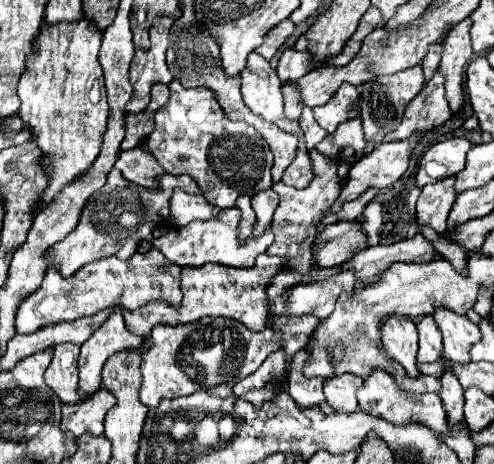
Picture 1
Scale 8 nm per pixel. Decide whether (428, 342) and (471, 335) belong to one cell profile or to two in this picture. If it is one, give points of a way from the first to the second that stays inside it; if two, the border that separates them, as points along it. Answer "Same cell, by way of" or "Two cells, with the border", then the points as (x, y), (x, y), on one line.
Two cells, with the border (432, 315), (433, 320), (437, 325), (437, 328), (439, 328), (442, 334), (443, 349), (441, 357)

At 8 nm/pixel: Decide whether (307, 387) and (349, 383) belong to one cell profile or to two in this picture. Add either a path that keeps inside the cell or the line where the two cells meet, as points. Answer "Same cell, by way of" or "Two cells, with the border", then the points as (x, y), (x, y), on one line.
Two cells, with the border (326, 379), (322, 389), (326, 398), (327, 406)

